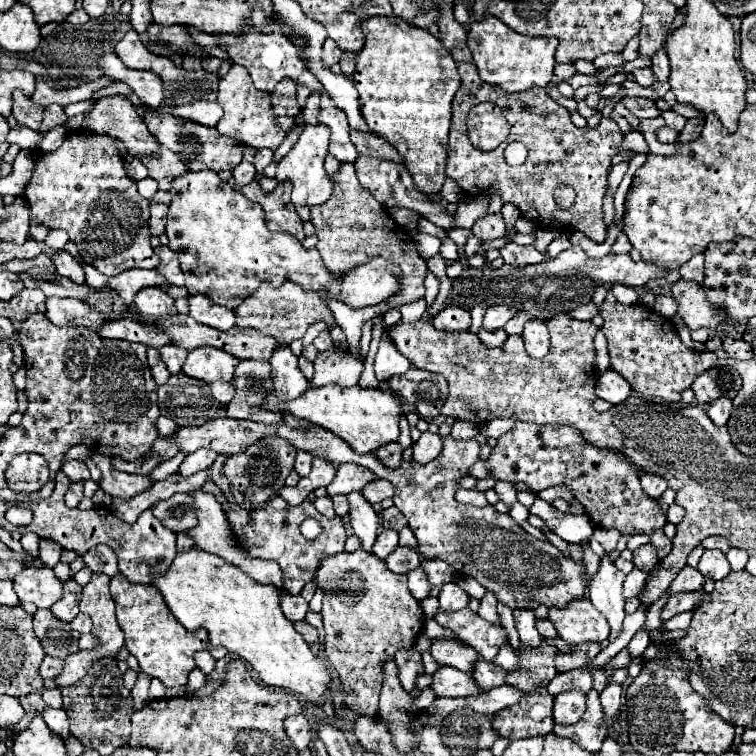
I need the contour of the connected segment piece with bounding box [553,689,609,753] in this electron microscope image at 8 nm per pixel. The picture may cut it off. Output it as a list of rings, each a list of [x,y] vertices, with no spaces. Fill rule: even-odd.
[[[595,689],[587,693],[587,711],[581,721],[577,721],[575,725],[555,725],[553,733],[573,739],[575,743],[579,743],[581,749],[587,749],[591,753],[599,751],[609,735],[603,707],[599,703],[599,693]]]

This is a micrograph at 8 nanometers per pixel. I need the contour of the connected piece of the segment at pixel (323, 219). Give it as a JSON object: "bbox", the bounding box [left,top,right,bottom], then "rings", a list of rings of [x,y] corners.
{"bbox":[311,163,427,307],"rings":[[[343,163],[337,171],[337,175],[331,177],[333,183],[333,195],[323,205],[311,207],[311,223],[315,225],[315,235],[319,239],[317,251],[323,257],[323,263],[331,273],[343,273],[349,267],[357,267],[373,259],[375,255],[385,257],[393,263],[397,263],[403,271],[401,275],[401,291],[389,299],[393,307],[399,307],[403,303],[417,301],[425,295],[423,279],[427,275],[425,259],[417,253],[417,247],[407,231],[403,231],[389,215],[375,197],[363,185],[359,185],[359,179],[355,177],[353,163]]]}

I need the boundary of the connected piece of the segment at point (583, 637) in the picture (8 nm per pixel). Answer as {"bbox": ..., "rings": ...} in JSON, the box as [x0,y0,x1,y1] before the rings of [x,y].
{"bbox":[549,599,609,643],"rings":[[[587,599],[573,601],[567,609],[551,609],[549,619],[567,643],[603,641],[609,637],[607,619]]]}

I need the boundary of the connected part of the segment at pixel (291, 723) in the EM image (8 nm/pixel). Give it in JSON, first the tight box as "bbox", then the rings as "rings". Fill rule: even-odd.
{"bbox":[285,715,313,751],"rings":[[[295,715],[295,717],[287,717],[285,719],[285,731],[291,737],[291,741],[295,743],[295,747],[301,751],[305,747],[309,747],[311,739],[313,739],[313,731],[311,731],[311,723],[303,717],[303,715]]]}

